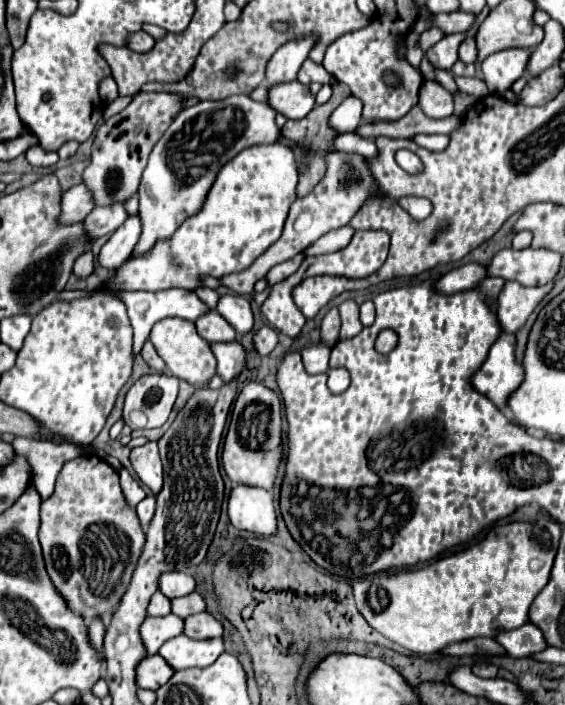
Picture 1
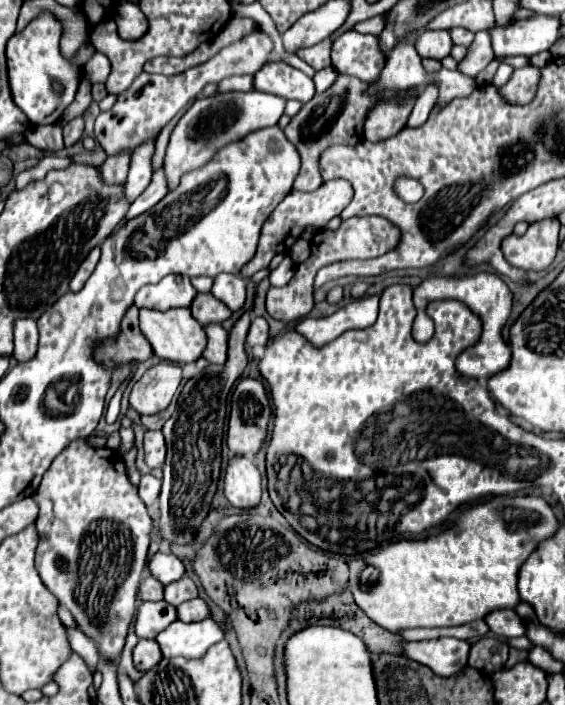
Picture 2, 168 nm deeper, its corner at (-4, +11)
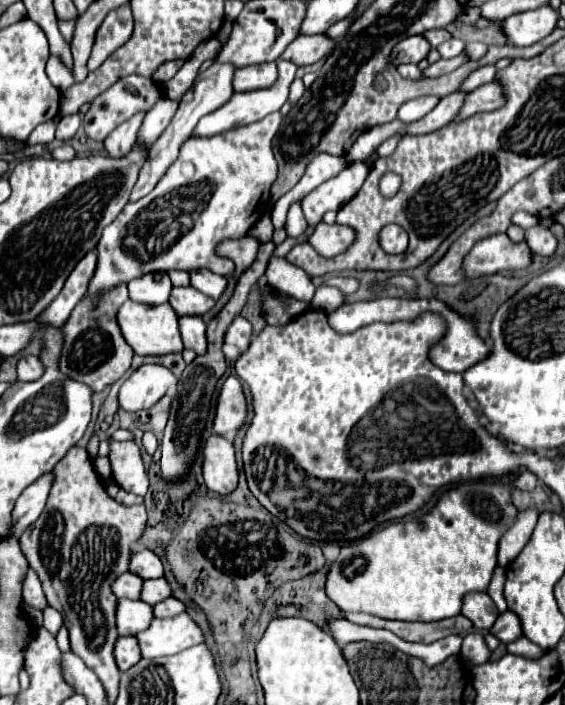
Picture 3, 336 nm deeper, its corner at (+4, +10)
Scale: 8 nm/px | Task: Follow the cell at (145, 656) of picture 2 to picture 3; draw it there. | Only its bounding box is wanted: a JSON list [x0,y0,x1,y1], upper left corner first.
[114,637,142,671]

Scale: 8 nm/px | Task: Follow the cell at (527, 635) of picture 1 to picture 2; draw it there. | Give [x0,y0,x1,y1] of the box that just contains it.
[484,610,524,638]

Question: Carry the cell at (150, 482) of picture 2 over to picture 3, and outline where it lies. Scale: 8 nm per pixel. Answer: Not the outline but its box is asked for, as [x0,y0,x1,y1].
[108,441,148,497]

